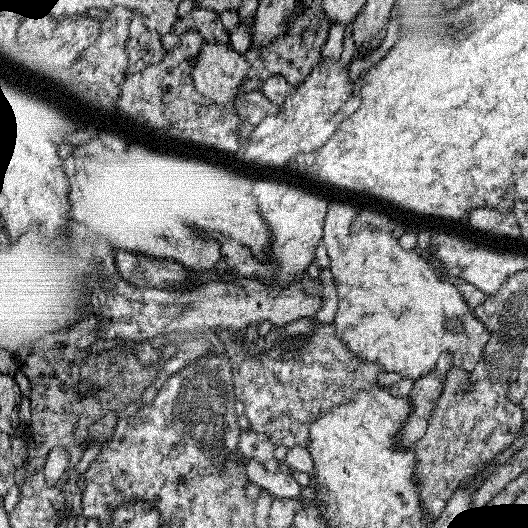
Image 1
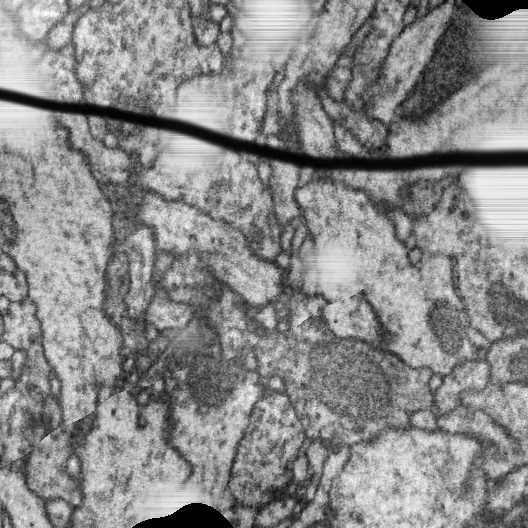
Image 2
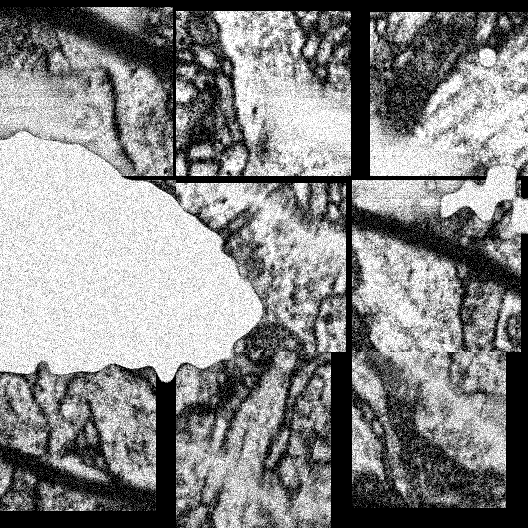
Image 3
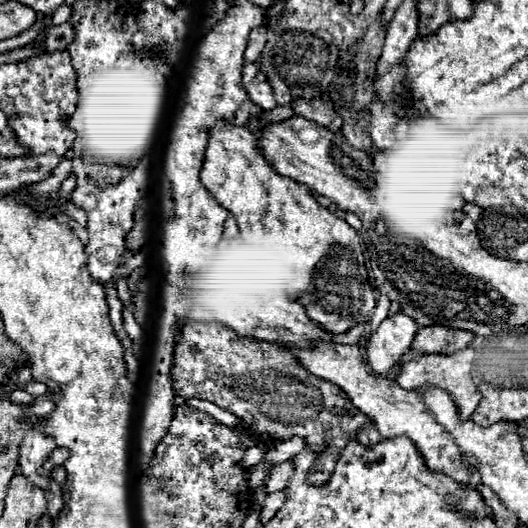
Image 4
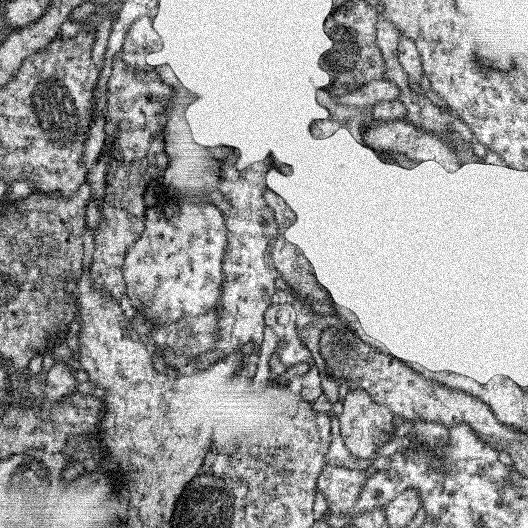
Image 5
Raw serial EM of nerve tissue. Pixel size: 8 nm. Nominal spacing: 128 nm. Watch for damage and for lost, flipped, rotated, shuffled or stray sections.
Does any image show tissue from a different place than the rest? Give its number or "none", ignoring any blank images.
none

